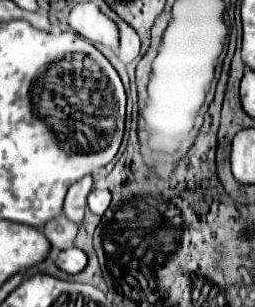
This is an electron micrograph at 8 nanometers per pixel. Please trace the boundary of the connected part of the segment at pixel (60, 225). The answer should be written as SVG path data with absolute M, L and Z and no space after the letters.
M59 217L59 219L53 219L51 223L47 223L43 233L51 243L51 251L61 251L63 247L69 247L73 243L73 239L77 235L77 227L75 227L75 223L67 223L67 219Z

